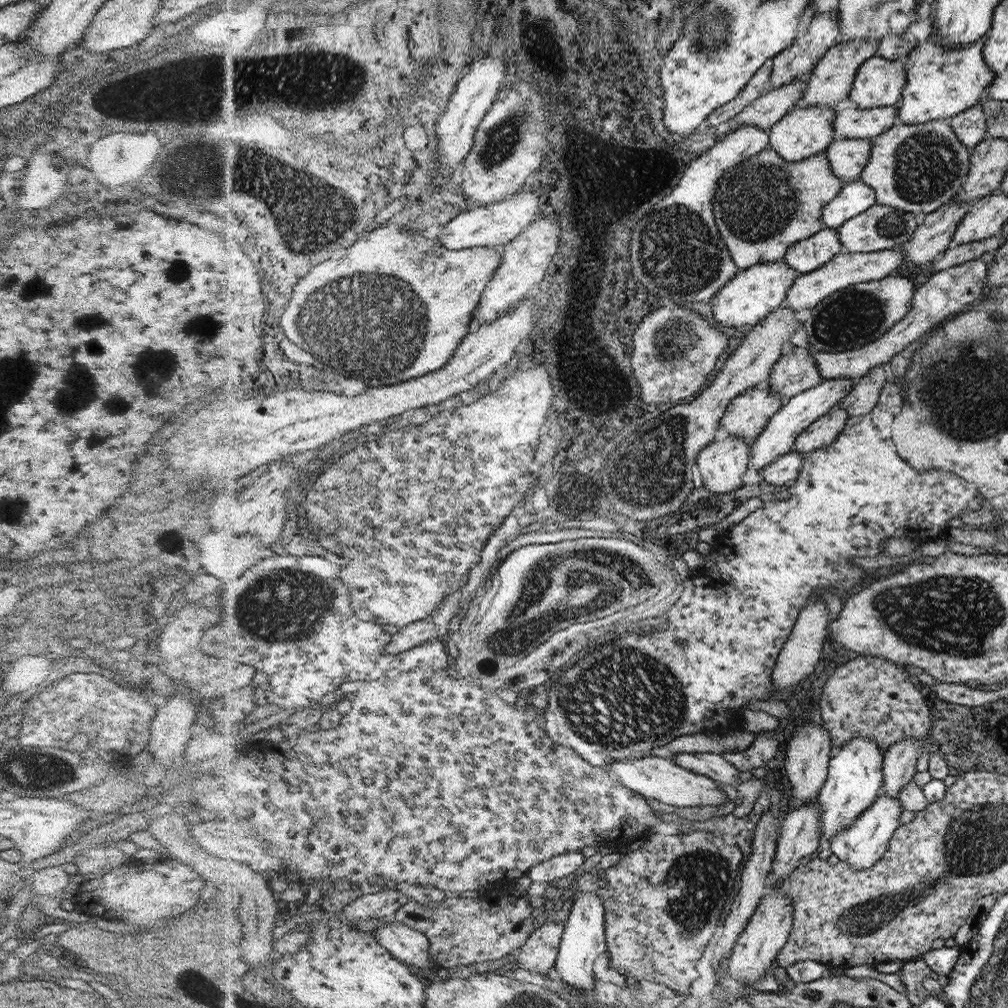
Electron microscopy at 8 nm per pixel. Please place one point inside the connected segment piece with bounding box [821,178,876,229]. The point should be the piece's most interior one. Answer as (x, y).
(857, 197)

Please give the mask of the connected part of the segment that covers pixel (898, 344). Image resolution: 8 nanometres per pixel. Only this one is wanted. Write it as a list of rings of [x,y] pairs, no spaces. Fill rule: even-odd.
[[[978,257],[938,271],[915,290],[914,302],[907,316],[891,326],[879,339],[854,350],[813,353],[823,380],[847,377],[859,379],[868,371],[872,371],[875,366],[889,362],[891,357],[902,352],[914,340],[921,340],[945,320],[960,314],[960,311],[969,303],[982,298],[982,290],[988,289],[987,270],[986,263]]]

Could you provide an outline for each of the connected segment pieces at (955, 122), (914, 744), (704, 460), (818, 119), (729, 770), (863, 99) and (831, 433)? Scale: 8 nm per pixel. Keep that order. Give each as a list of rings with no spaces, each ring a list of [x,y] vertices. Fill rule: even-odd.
[[[974,105],[963,113],[949,117],[948,121],[959,136],[961,143],[968,147],[975,147],[988,137],[987,118],[980,105]]]
[[[914,737],[896,741],[887,748],[882,787],[882,792],[886,796],[900,799],[900,790],[904,790],[904,786],[913,781],[916,762],[925,751],[921,740]]]
[[[729,435],[702,449],[699,459],[700,482],[713,494],[734,492],[742,486],[741,476],[747,470],[748,443],[739,436]]]
[[[811,106],[796,109],[787,113],[786,117],[770,128],[770,147],[778,151],[780,156],[787,161],[798,162],[804,158],[818,153],[824,153],[831,142],[836,139],[836,130],[833,122],[837,112],[832,107]]]
[[[713,752],[678,753],[673,755],[671,759],[678,766],[709,776],[718,784],[730,784],[734,787],[738,784],[739,770],[726,762],[721,754],[714,754]]]
[[[872,57],[860,65],[850,97],[860,109],[896,106],[907,86],[902,62]]]
[[[842,402],[836,403],[823,417],[818,418],[799,434],[792,451],[806,454],[830,446],[843,432],[849,418]]]

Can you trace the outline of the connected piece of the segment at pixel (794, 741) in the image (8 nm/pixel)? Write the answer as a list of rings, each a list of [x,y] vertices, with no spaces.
[[[806,722],[802,728],[798,728],[792,734],[786,748],[784,772],[786,772],[786,780],[792,786],[792,796],[795,801],[801,801],[804,805],[817,800],[827,777],[832,747],[833,744],[830,736],[828,736],[828,730],[824,728],[823,724]]]

